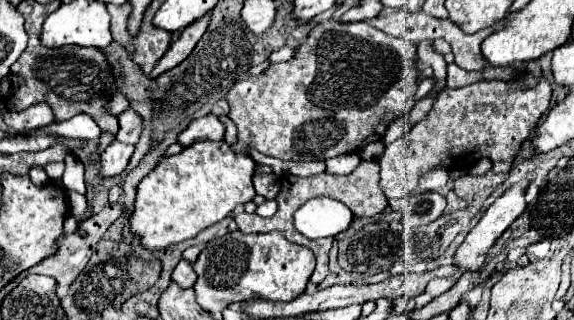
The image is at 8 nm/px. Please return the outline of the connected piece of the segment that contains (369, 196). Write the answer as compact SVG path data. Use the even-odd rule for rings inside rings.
M375 160L371 162L359 162L359 166L347 174L347 176L335 176L335 174L317 174L317 176L309 176L309 178L301 178L301 176L293 176L293 174L285 174L281 176L281 192L277 196L277 204L279 204L279 210L275 212L273 218L261 218L257 214L247 214L247 212L239 212L235 214L235 222L239 226L239 230L243 234L257 234L257 232L271 232L271 230L279 230L281 234L285 234L287 240L295 242L295 244L301 244L301 246L307 246L315 258L317 258L317 268L311 276L311 284L321 284L323 278L327 276L327 262L329 262L329 248L331 248L331 238L327 240L307 240L303 238L301 234L295 232L291 220L293 220L293 212L303 204L307 202L309 198L315 198L315 196L329 196L333 200L339 200L343 202L351 212L353 216L375 216L375 214L381 214L385 208L387 208L387 198L383 196L381 188L379 188L379 164Z

